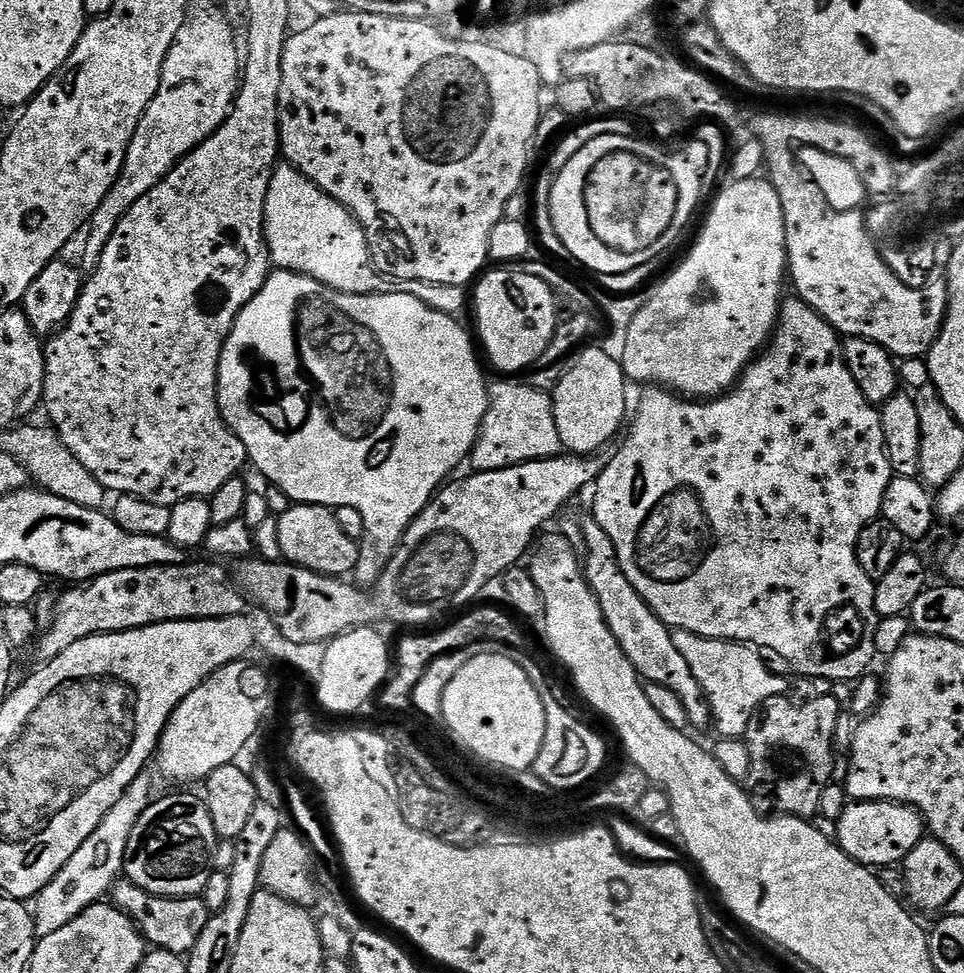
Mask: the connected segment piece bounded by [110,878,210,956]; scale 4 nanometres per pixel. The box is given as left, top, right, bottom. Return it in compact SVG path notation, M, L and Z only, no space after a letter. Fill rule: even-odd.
M127 878L117 879L110 893L111 903L135 922L144 939L153 949L184 956L194 950L210 915L206 902L200 896L155 896L142 890Z

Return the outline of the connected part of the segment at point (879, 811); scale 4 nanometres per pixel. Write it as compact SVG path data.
M861 800L847 805L849 808L836 820L836 832L834 831L835 843L850 858L854 858L866 868L879 870L893 866L903 865L904 859L918 846L920 840L925 839L926 825L924 817L917 808L911 808L908 804L895 804L889 800Z

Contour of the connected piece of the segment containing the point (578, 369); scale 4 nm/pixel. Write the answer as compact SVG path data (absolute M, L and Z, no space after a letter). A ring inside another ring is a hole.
M585 347L571 361L564 375L555 381L556 392L551 393L554 420L557 422L563 447L578 456L599 453L599 448L606 447L615 438L616 431L625 427L626 417L630 412L629 385L626 383L621 361L617 357L615 360L610 353L603 352L600 348L592 347Z

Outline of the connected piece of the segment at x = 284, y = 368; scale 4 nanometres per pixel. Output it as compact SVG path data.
M276 270L269 275L268 281L262 286L262 290L258 290L256 297L238 314L238 318L228 335L228 341L224 343L224 349L220 355L220 373L218 374L218 382L216 383L216 387L220 393L220 411L224 413L232 431L238 434L238 438L246 446L251 467L256 467L274 487L281 488L289 496L289 501L298 504L320 504L323 508L333 510L342 506L354 506L354 510L358 510L358 514L362 514L362 518L364 519L363 548L356 563L356 571L354 573L354 580L357 585L375 586L379 582L382 574L386 570L386 566L390 562L390 558L396 552L396 547L400 544L400 539L404 537L404 532L410 527L420 511L432 501L433 496L436 495L441 485L453 475L451 472L460 463L465 463L469 459L472 448L475 446L476 439L479 436L480 424L483 422L488 408L488 387L490 384L488 380L484 381L484 372L480 369L480 360L476 357L475 350L472 349L472 340L468 337L467 330L459 324L460 322L457 317L447 316L430 306L426 306L422 302L418 302L418 298L410 298L410 294L402 294L401 292L378 292L374 296L355 296L354 294L346 294L345 292L334 290L330 286L326 286L310 276L302 275L301 272Z

